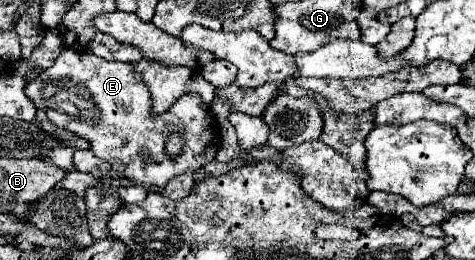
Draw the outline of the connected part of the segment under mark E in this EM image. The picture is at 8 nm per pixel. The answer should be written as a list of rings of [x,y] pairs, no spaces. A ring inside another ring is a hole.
[[[64,48],[56,62],[26,86],[26,96],[48,114],[54,126],[88,140],[98,158],[110,162],[118,174],[124,174],[134,184],[166,186],[188,168],[200,168],[214,160],[220,146],[216,118],[204,106],[200,94],[180,96],[164,114],[152,116],[150,92],[134,66],[108,62],[90,52],[78,54]],[[172,132],[180,132],[184,138],[184,150],[176,162],[164,152]]]

